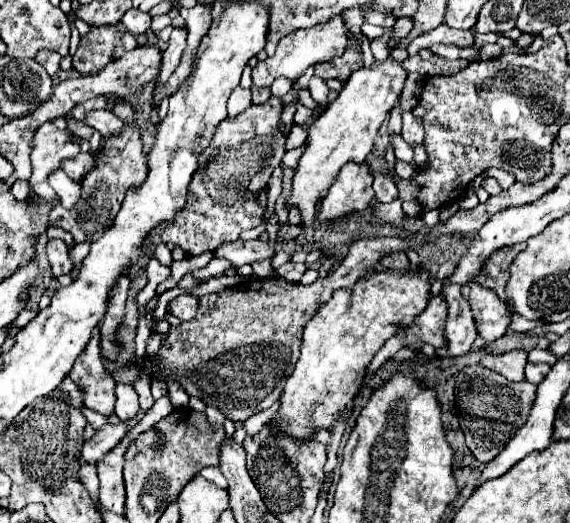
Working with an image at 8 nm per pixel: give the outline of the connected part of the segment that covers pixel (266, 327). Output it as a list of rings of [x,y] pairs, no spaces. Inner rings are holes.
[[[416,235],[412,239],[402,239],[402,237],[360,239],[350,247],[346,259],[342,259],[342,263],[328,277],[316,279],[312,285],[286,283],[286,279],[282,277],[268,277],[268,279],[254,279],[244,285],[234,285],[224,291],[204,295],[198,299],[198,312],[192,321],[182,321],[178,327],[170,327],[168,339],[160,347],[160,359],[162,359],[160,371],[150,363],[148,357],[146,357],[146,367],[150,373],[160,373],[160,379],[168,373],[174,375],[188,395],[198,397],[206,405],[220,409],[232,421],[244,421],[254,413],[268,409],[274,401],[280,399],[286,379],[292,375],[300,355],[302,331],[310,321],[310,317],[318,311],[318,307],[330,299],[332,291],[356,283],[358,277],[362,277],[368,271],[368,267],[372,269],[380,263],[380,257],[384,253],[398,251],[398,249],[404,251],[416,245],[420,247],[424,239],[426,235]]]

